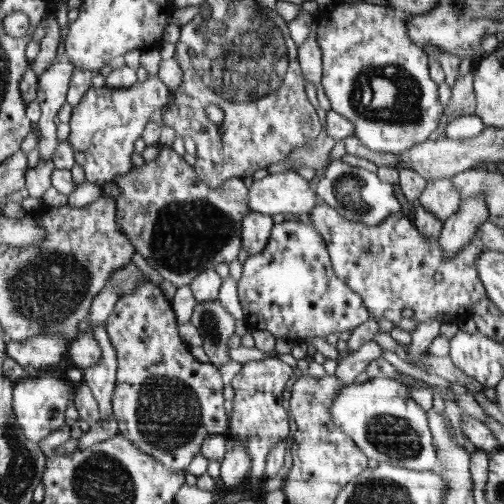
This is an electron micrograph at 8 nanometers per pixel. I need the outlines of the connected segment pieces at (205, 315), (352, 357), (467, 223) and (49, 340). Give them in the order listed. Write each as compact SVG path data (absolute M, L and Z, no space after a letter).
M219 300L197 302L191 316L191 323L202 336L204 341L202 348L208 354L210 363L221 367L231 360L228 356L230 348L227 343L235 334L235 318Z
M363 345L358 348L358 351L354 351L350 353L347 357L344 357L338 362L335 376L344 384L346 385L352 384L354 379L358 374L364 372L366 370L366 366L372 360L376 360L376 358L380 358L383 356L383 350L376 345Z
M483 194L461 200L456 214L443 222L438 241L444 257L452 257L473 240L482 222L488 221L488 206Z
M38 334L23 342L8 342L5 346L6 356L16 364L26 368L42 368L42 366L59 363L62 354L68 350L68 342L57 334Z

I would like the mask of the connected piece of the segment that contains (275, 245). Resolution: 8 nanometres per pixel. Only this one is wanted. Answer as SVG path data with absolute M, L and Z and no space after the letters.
M300 220L275 224L268 246L261 253L248 255L243 264L242 276L237 282L243 320L250 332L268 330L276 339L295 342L316 337L326 339L330 334L342 334L342 330L347 330L349 334L372 318L369 309L362 304L361 296L334 272L328 251L324 237L313 224Z

